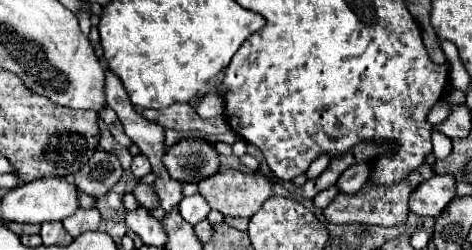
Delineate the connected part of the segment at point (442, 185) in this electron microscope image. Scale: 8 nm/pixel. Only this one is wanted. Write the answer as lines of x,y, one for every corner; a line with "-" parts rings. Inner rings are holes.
433,175
431,179
423,181
409,199
409,209
423,217
431,215
437,217
455,197
455,179
451,175

